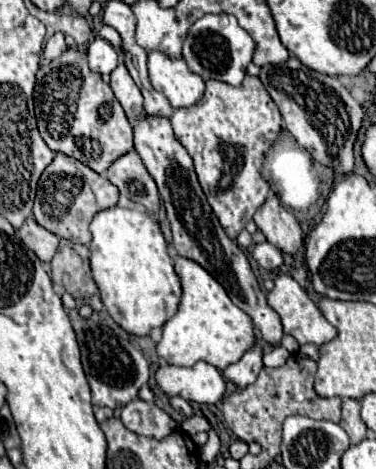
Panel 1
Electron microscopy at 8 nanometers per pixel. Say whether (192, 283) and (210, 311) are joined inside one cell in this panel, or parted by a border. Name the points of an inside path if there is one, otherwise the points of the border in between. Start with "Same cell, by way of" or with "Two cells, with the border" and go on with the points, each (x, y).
Same cell, by way of (197, 298)

